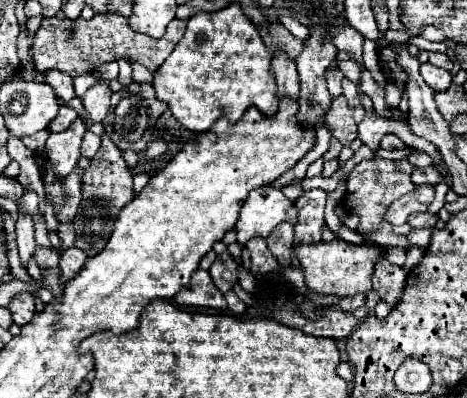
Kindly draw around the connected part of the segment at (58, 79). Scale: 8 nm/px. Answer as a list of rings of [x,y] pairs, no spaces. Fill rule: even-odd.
[[[50,70],[43,74],[45,81],[55,89],[57,97],[63,101],[69,101],[75,97],[73,93],[73,77],[69,77],[67,73],[58,70]]]

